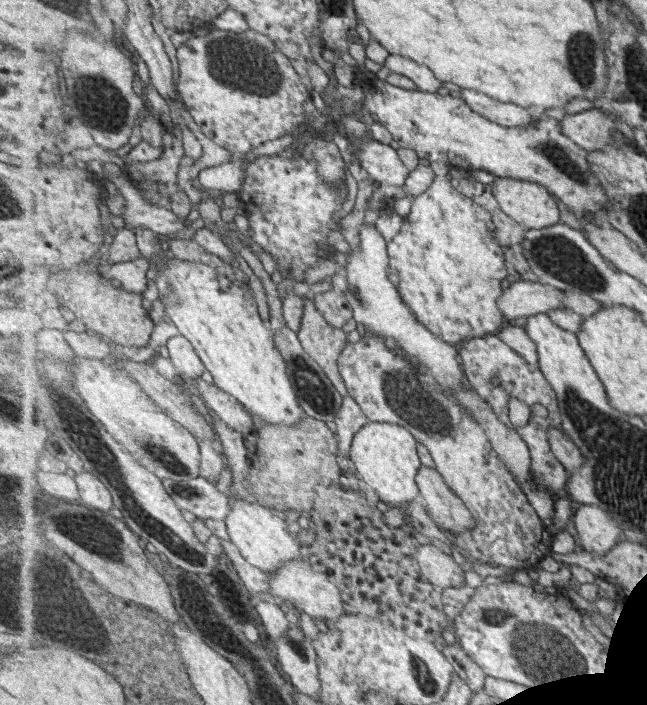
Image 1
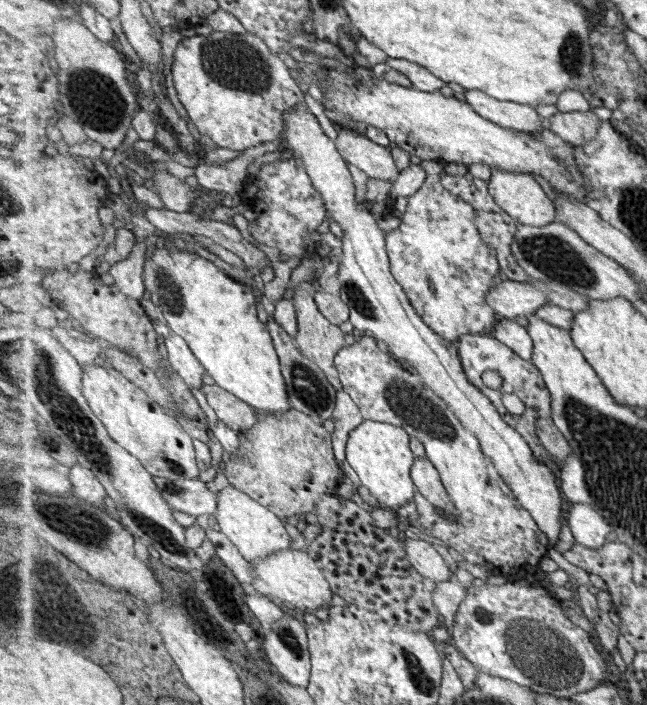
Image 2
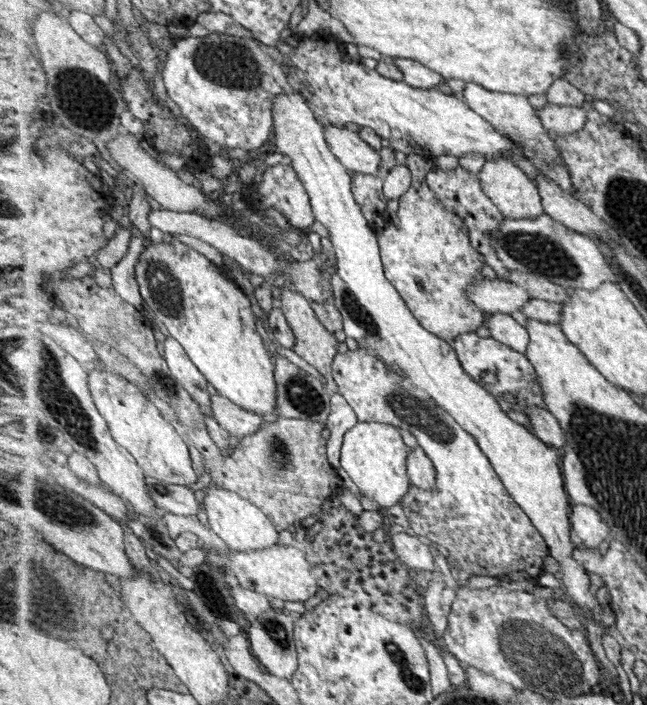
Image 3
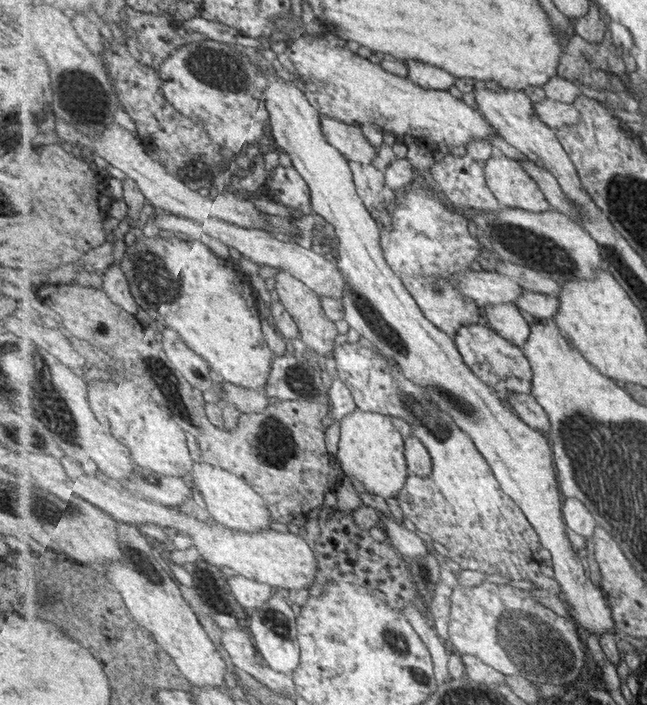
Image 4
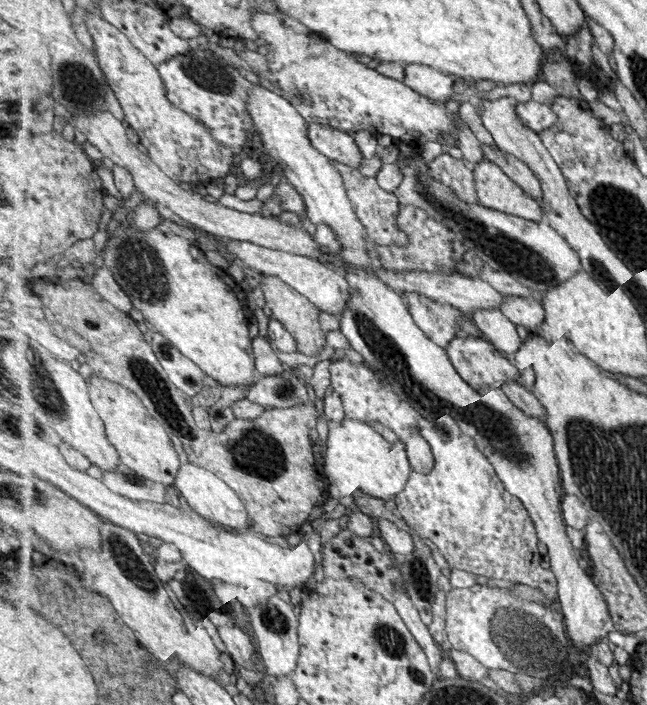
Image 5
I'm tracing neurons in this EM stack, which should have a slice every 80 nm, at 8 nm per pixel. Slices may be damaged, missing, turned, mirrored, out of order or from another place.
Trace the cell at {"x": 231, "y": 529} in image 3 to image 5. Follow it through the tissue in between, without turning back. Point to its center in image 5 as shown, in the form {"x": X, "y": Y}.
{"x": 211, "y": 497}

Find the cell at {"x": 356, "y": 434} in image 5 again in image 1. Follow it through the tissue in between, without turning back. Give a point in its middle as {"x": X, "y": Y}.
{"x": 386, "y": 455}

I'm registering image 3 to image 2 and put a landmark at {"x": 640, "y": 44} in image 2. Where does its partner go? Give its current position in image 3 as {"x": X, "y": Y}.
{"x": 640, "y": 39}

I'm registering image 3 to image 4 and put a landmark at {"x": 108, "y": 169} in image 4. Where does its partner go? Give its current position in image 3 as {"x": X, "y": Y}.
{"x": 107, "y": 167}

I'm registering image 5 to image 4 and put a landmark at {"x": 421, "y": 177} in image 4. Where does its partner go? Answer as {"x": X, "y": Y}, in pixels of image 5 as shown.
{"x": 419, "y": 183}

